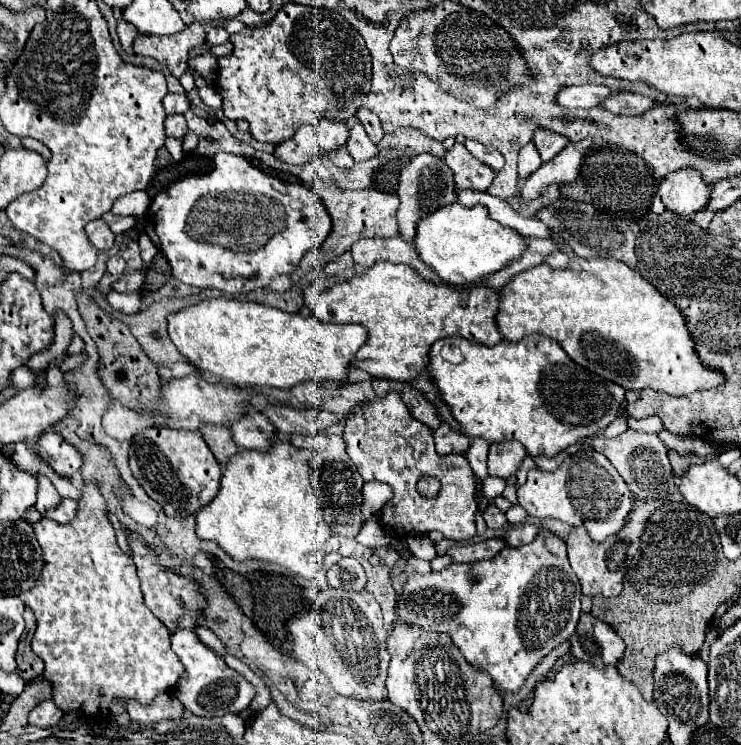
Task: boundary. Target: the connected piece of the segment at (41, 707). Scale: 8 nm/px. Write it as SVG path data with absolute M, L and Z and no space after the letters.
M46 700L46 702L40 702L28 716L28 722L32 726L38 726L38 728L52 728L56 726L60 720L62 720L64 712L52 702L52 700Z

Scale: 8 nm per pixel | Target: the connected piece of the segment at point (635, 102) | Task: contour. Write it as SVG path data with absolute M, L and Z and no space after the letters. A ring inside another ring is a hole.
M618 92L614 98L608 98L602 108L610 110L612 114L622 114L622 116L638 116L644 114L646 110L654 108L658 102L654 98L642 96L642 94L632 94L632 92Z

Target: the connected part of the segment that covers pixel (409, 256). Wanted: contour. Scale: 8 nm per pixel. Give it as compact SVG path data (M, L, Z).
M382 238L382 240L360 240L358 244L352 246L352 258L356 262L358 268L366 270L372 268L376 262L386 260L386 262L394 262L394 264L408 264L414 270L418 270L422 274L422 278L432 280L432 282L440 282L438 276L434 276L430 272L428 266L424 266L422 258L418 256L414 244L402 242L402 238Z

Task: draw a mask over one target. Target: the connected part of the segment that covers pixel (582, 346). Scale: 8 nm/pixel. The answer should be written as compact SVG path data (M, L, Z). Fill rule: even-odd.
M572 258L564 270L554 270L548 264L540 264L516 274L500 292L502 302L498 312L498 328L502 328L506 340L522 340L528 334L554 338L574 362L602 378L618 382L626 390L640 392L650 388L672 396L688 396L698 390L724 384L724 374L706 366L698 356L686 316L650 282L646 282L640 272L628 268L624 262L614 258Z

